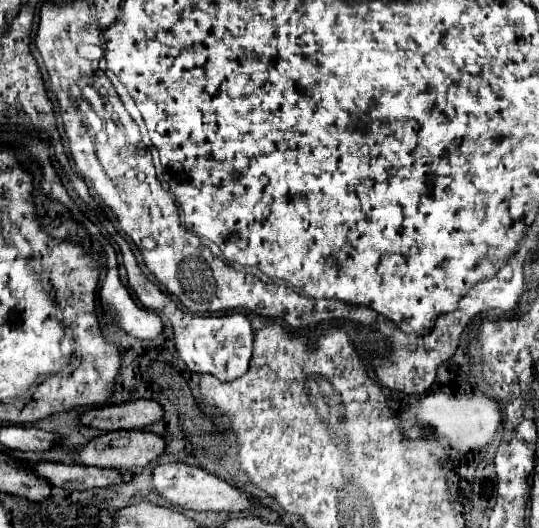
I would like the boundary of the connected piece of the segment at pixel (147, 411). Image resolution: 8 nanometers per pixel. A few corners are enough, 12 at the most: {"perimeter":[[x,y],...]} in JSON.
{"perimeter":[[154,401],[104,405],[78,417],[80,425],[142,429],[162,417]]}

